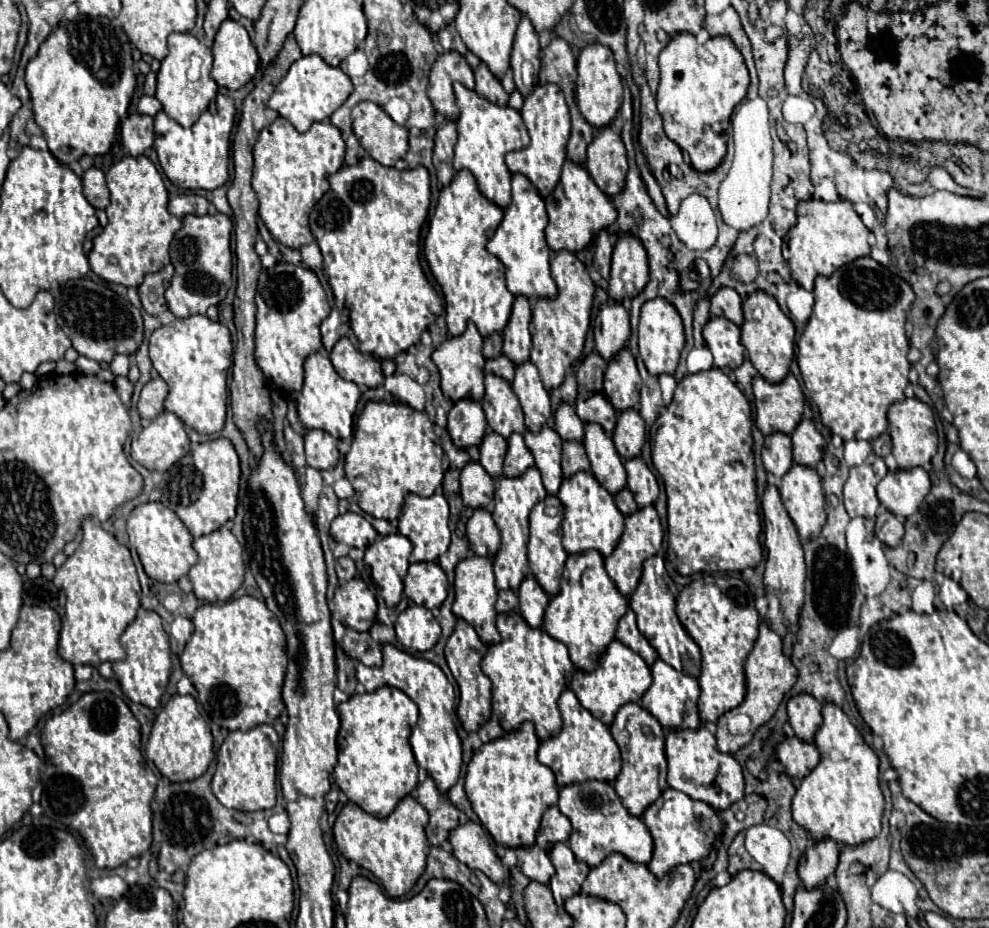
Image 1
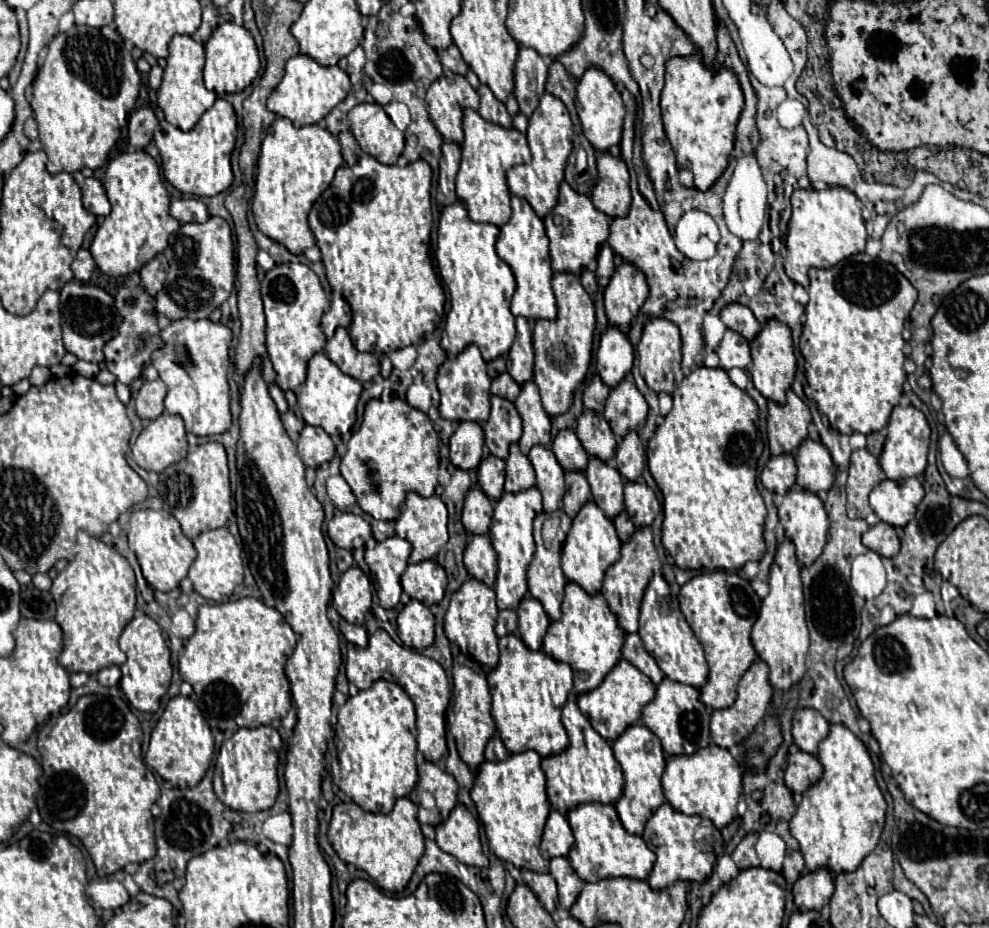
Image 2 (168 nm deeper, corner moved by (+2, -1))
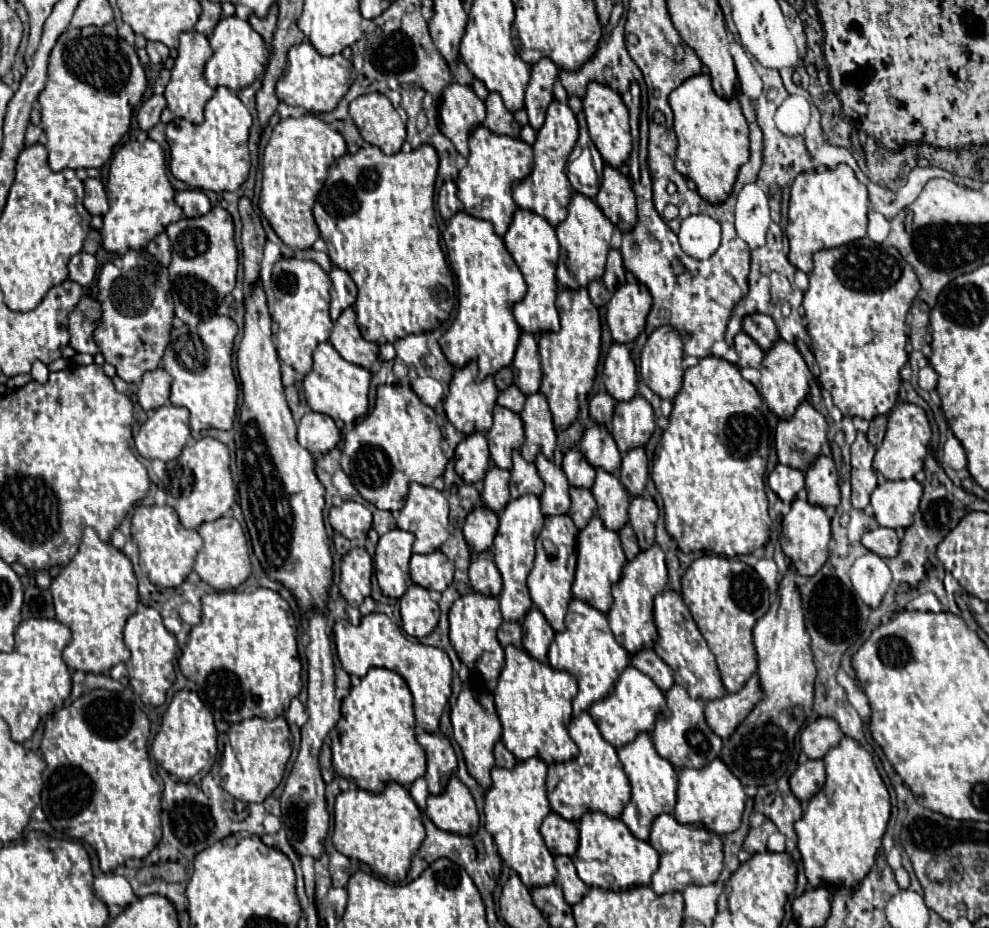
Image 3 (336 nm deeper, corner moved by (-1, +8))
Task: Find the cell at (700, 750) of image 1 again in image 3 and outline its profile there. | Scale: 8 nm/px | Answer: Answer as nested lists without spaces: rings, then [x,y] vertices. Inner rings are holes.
[[[714,759],[704,769],[680,769],[678,771],[678,801],[674,809],[674,817],[678,823],[684,823],[684,825],[698,823],[704,829],[714,831],[716,835],[726,835],[740,827],[744,803],[746,803],[744,787],[730,773],[730,769],[722,763],[722,759]]]

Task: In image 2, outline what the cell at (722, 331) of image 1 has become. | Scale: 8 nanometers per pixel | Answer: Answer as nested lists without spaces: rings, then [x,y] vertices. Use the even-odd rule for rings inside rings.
[[[725,330],[723,340],[717,346],[717,356],[719,356],[719,366],[723,370],[731,368],[747,368],[751,364],[751,354],[749,354],[749,340],[743,338],[741,334],[733,330]]]

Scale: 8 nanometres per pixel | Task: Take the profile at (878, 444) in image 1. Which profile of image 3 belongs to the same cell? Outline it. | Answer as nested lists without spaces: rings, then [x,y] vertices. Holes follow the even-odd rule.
[[[882,415],[882,417],[876,417],[876,419],[872,419],[870,421],[870,429],[868,429],[868,441],[874,445],[874,447],[878,447],[880,443],[882,443],[882,439],[884,439],[884,433],[886,433],[886,417]]]

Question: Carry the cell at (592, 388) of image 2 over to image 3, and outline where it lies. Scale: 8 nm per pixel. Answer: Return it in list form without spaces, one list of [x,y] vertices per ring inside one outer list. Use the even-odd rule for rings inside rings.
[[[600,391],[590,399],[590,417],[598,425],[612,425],[612,413],[614,413],[616,401],[606,393]]]

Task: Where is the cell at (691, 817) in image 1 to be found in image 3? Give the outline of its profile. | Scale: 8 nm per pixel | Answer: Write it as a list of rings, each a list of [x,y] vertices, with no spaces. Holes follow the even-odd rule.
[[[660,815],[652,825],[650,845],[660,855],[660,867],[652,875],[652,889],[656,895],[672,891],[682,893],[690,883],[710,885],[722,871],[722,839],[714,831],[706,831],[702,825],[682,825],[674,815]]]

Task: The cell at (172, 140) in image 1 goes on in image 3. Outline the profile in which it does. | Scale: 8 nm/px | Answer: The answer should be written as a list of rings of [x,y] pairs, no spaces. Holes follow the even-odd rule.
[[[218,87],[214,97],[206,103],[206,119],[202,125],[192,125],[186,119],[174,119],[166,125],[172,175],[194,189],[238,191],[238,187],[248,179],[250,173],[250,127],[252,115],[238,99],[236,91]]]

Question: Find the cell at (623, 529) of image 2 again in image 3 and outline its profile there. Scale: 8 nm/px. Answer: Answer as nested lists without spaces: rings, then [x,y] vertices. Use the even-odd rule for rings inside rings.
[[[626,525],[624,529],[620,529],[620,541],[622,541],[622,547],[624,547],[624,553],[626,553],[626,559],[632,561],[632,557],[636,557],[636,553],[640,553],[638,549],[638,541],[636,541],[636,535],[632,531],[630,525]]]

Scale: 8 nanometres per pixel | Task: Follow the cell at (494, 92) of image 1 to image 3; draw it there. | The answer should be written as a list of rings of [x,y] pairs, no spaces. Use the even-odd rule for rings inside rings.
[[[490,93],[486,99],[486,119],[484,127],[492,129],[492,133],[504,133],[508,137],[520,137],[520,125],[514,121],[512,113],[504,107],[498,93]]]

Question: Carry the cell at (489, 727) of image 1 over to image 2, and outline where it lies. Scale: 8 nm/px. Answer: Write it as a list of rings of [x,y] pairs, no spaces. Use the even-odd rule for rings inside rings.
[[[497,734],[485,746],[485,760],[501,760],[501,758],[507,758],[507,754],[509,752]]]

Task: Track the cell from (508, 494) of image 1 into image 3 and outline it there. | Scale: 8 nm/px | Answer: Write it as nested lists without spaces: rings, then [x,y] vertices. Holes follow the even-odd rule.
[[[524,495],[512,499],[506,509],[500,513],[500,527],[494,539],[494,563],[502,575],[502,593],[500,593],[500,611],[506,621],[520,621],[532,609],[532,601],[526,587],[526,577],[534,563],[534,541],[540,535],[544,525],[544,515],[540,511],[540,499],[536,495]]]

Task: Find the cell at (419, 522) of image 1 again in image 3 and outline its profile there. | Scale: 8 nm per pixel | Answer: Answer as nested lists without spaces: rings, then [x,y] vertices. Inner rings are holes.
[[[412,483],[396,525],[414,533],[414,553],[432,553],[440,549],[450,537],[446,497],[434,487]]]

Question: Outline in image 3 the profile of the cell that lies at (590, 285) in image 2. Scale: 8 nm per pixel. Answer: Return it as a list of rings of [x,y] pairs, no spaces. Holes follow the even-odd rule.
[[[592,281],[590,287],[588,287],[588,295],[590,295],[590,299],[596,307],[602,307],[602,305],[608,303],[608,291],[602,285],[602,281]]]

